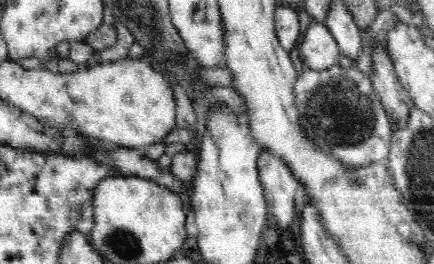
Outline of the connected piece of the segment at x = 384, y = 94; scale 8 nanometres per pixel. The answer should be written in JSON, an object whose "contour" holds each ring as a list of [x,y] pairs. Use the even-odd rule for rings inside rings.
{"contour":[[[385,44],[379,46],[377,51],[372,52],[374,56],[374,72],[369,73],[371,83],[374,84],[375,92],[382,99],[386,107],[387,116],[399,123],[399,128],[405,127],[408,121],[408,113],[414,103],[404,90],[398,76],[395,73],[392,61],[388,59]]]}

